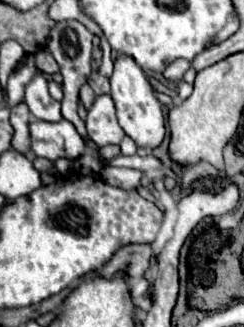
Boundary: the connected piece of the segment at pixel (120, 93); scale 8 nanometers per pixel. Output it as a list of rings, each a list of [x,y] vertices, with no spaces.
[[[119,55],[115,59],[115,71],[111,77],[111,97],[113,97],[115,107],[117,107],[119,125],[139,147],[155,149],[163,143],[163,139],[165,139],[165,115],[163,115],[161,103],[157,101],[145,73],[131,57]]]

